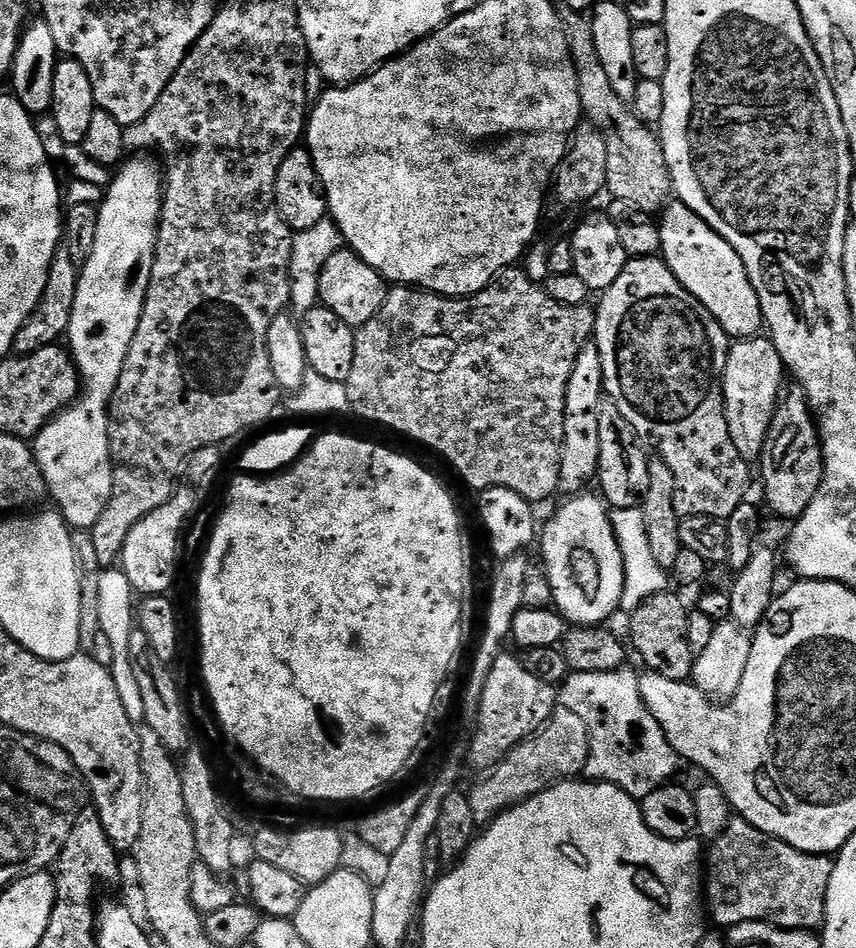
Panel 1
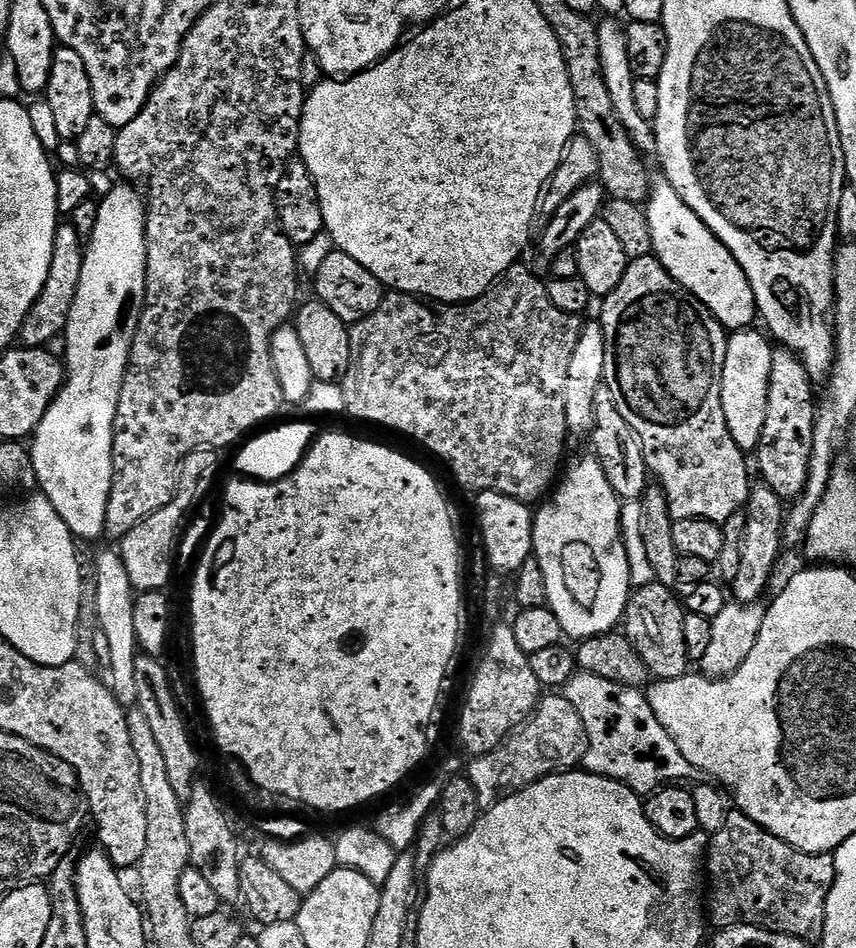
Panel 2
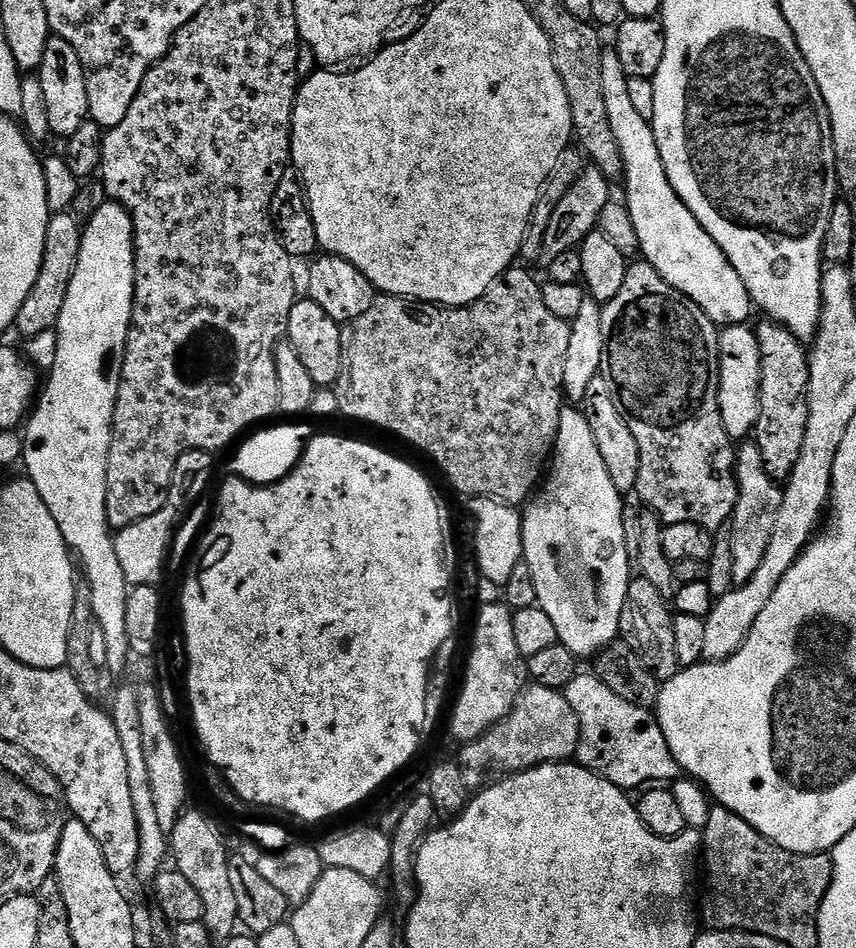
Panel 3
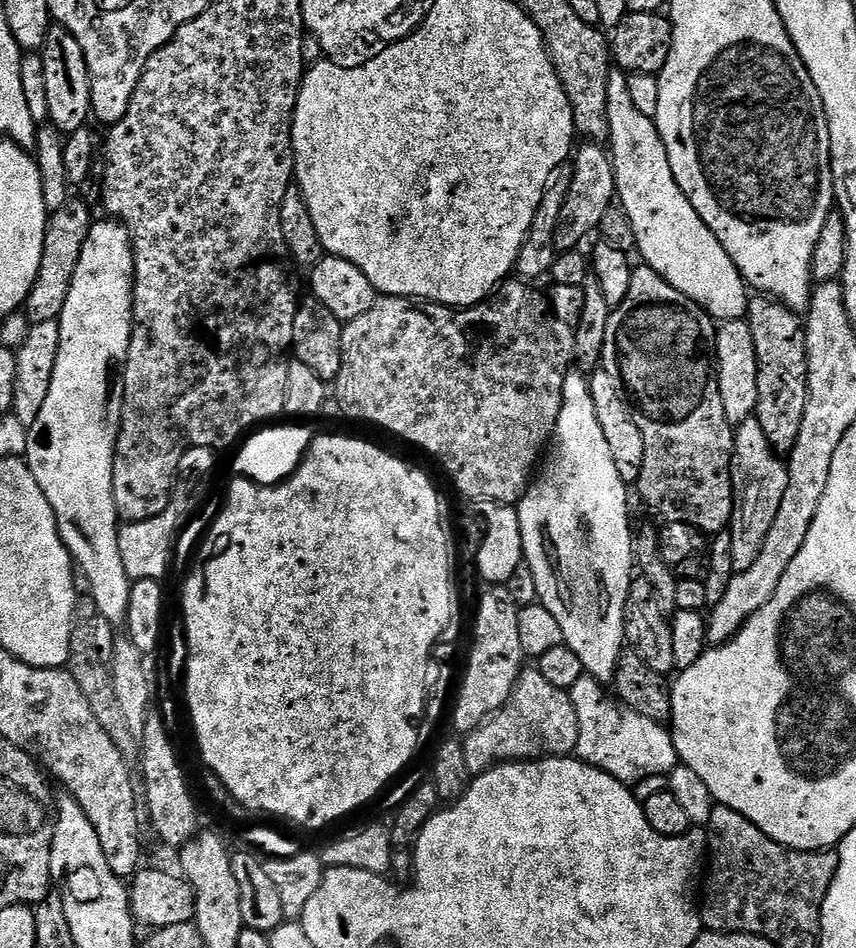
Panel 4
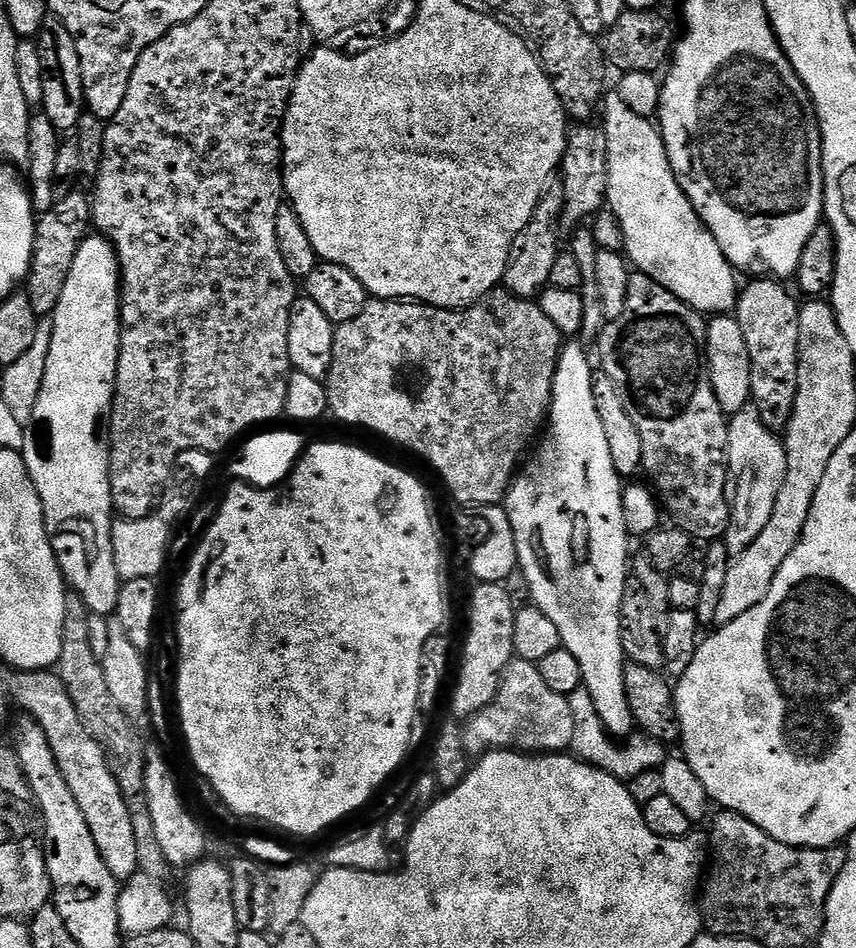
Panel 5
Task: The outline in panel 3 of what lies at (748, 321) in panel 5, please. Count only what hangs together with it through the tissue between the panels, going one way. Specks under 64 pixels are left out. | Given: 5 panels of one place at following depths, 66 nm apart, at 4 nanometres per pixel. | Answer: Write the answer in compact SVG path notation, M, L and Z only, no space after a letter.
M764 322L761 328L755 329L762 358L762 374L760 375L760 417L756 423L754 442L762 452L763 465L767 473L777 482L787 481L794 466L798 464L798 457L802 452L802 445L806 438L806 422L810 418L810 406L808 405L808 383L810 382L810 370L808 369L809 349L805 341L799 340L790 330L780 327L775 322Z

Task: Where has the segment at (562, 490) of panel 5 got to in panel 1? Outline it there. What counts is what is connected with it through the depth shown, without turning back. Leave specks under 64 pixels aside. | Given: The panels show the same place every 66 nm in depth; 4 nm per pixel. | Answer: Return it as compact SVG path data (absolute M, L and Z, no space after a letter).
M576 494L568 500L552 516L548 525L543 525L538 536L538 548L544 555L542 567L550 578L552 603L555 611L564 617L572 626L600 626L612 616L612 611L620 608L620 599L624 589L624 563L622 550L616 541L612 529L610 509L599 495Z

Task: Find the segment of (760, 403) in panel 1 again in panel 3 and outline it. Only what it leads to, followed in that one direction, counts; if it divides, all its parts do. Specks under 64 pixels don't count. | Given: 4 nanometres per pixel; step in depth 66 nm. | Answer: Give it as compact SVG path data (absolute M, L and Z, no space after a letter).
M730 324L719 329L718 358L720 359L720 393L722 426L733 442L751 437L760 417L760 375L762 358L755 331L748 324Z

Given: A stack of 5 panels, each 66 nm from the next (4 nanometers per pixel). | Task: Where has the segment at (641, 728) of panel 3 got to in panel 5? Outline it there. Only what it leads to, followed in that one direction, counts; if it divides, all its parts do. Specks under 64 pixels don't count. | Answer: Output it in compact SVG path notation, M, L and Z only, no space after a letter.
M581 686L574 695L568 697L570 710L574 710L574 742L571 751L585 764L592 764L616 780L632 782L635 776L644 776L647 772L655 773L666 759L665 745L643 734L633 734L626 742L617 742L608 735L598 710L594 708L594 698Z

